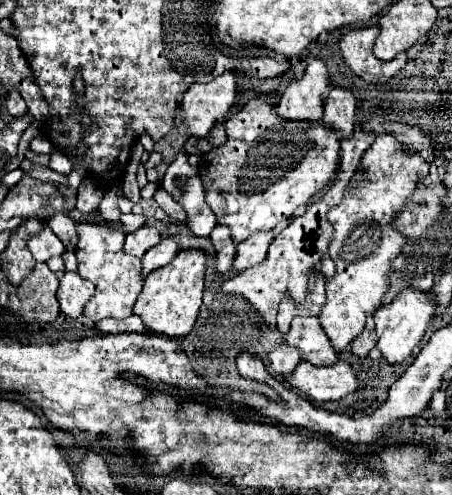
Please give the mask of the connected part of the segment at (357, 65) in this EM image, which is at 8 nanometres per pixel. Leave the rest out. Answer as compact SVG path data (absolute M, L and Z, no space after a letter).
M367 27L367 29L357 29L349 31L341 41L339 41L339 51L347 67L361 77L367 83L387 83L397 71L401 71L407 63L407 55L401 53L389 63L381 63L377 57L373 57L373 43L379 27Z

